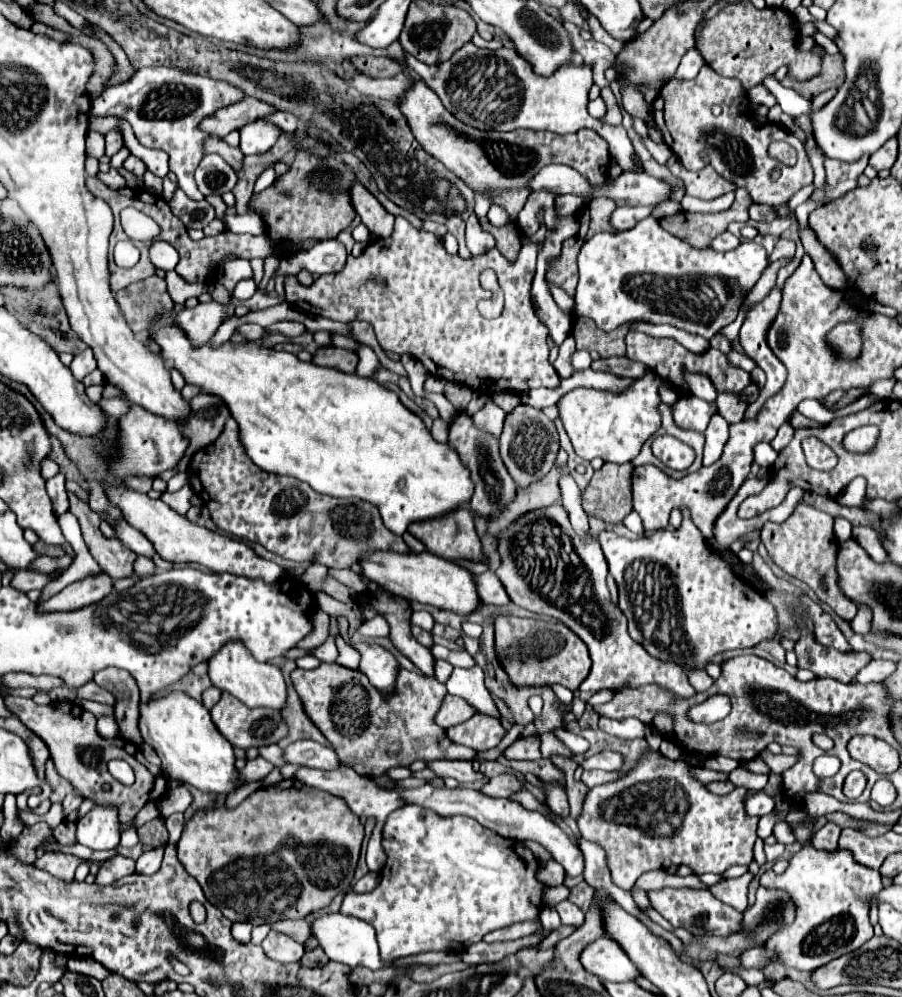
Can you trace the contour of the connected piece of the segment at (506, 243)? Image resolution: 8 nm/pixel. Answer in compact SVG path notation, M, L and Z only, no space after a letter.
M486 217L480 219L480 227L488 233L494 235L496 239L496 249L508 259L508 261L514 261L518 257L518 251L522 247L520 243L520 233L518 229L510 229L510 225L504 225L504 227L494 227L490 225L490 221Z

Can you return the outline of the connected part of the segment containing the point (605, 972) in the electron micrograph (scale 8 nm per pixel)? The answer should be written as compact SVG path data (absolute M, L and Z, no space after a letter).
M600 937L588 949L584 949L580 961L584 969L596 975L600 981L636 981L642 975L626 951L608 937Z

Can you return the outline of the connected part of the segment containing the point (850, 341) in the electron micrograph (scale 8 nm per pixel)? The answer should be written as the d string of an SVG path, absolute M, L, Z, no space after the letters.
M861 319L855 322L838 323L830 333L828 341L844 353L846 359L856 359L862 351L862 339L860 332Z

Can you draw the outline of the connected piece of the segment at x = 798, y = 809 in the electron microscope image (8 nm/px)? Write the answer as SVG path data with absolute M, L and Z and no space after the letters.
M794 803L790 813L786 815L788 825L802 849L790 859L788 869L784 873L774 873L772 869L764 871L760 877L760 885L766 887L782 887L794 897L798 905L798 913L794 925L782 929L766 943L766 949L750 949L740 957L740 969L762 969L768 965L784 965L802 971L814 971L832 959L838 959L858 947L862 947L870 937L874 937L872 925L868 921L868 905L862 899L872 899L880 889L880 871L870 869L854 859L848 849L836 847L834 851L816 849L812 845L816 817L812 817L804 805Z

